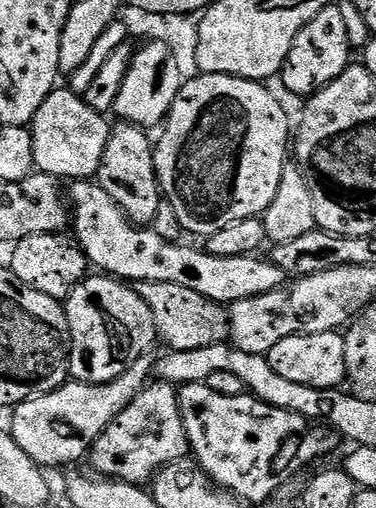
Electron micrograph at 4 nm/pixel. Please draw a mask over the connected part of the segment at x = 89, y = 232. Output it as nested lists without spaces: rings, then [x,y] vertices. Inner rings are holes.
[[[96,180],[74,181],[68,186],[67,201],[71,206],[71,229],[77,232],[76,244],[89,258],[90,266],[98,265],[102,274],[118,278],[126,283],[138,281],[158,281],[159,283],[179,283],[179,287],[191,287],[191,291],[199,291],[212,301],[232,303],[239,299],[251,299],[255,295],[263,295],[267,291],[275,291],[280,285],[286,284],[285,273],[271,259],[265,261],[261,255],[248,257],[220,257],[211,255],[204,248],[192,249],[186,243],[170,243],[149,227],[138,227],[125,216],[120,209],[98,185]]]

